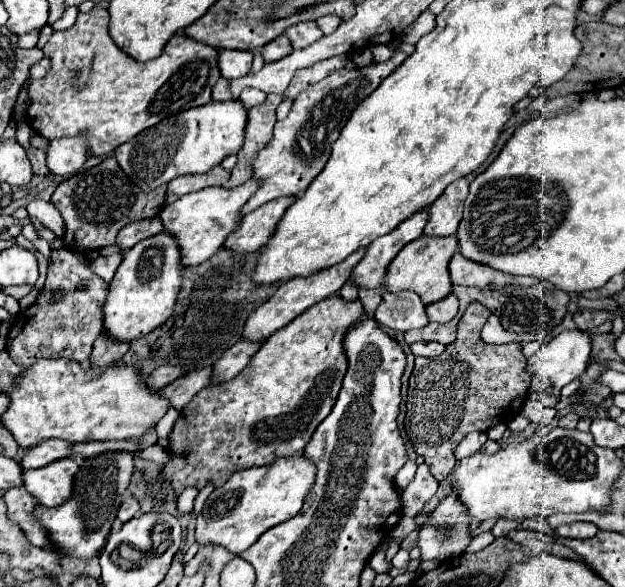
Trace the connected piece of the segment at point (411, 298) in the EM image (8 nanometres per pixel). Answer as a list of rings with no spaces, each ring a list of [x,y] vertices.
[[[399,292],[399,294],[383,294],[383,302],[375,312],[375,320],[381,326],[407,332],[411,328],[425,328],[429,318],[425,314],[425,306],[421,304],[415,292]]]

